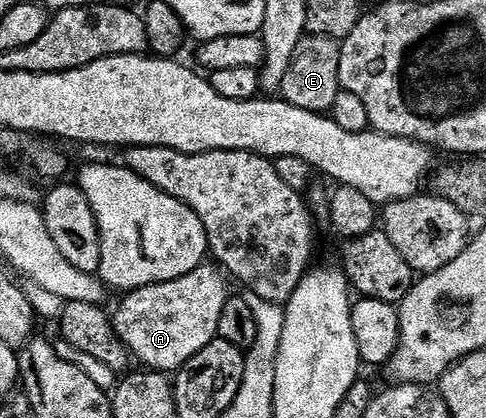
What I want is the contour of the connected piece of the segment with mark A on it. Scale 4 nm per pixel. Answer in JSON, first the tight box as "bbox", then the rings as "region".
{"bbox":[110,262,229,374],"region":[[[211,262],[200,264],[197,270],[189,270],[181,278],[173,278],[169,282],[157,282],[144,288],[134,288],[132,292],[122,297],[123,301],[116,306],[115,312],[110,313],[113,326],[121,342],[125,342],[128,352],[136,361],[139,360],[144,369],[164,374],[174,374],[193,358],[193,354],[201,354],[209,342],[213,342],[219,335],[221,310],[225,310],[225,302],[229,295],[229,283],[222,267]]]}

